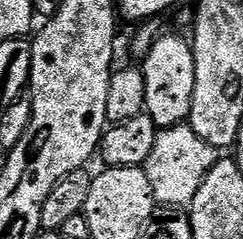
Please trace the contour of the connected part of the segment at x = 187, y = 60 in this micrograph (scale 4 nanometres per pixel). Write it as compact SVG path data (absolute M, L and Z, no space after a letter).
M161 34L142 59L142 70L146 81L145 112L158 129L178 127L187 120L194 101L194 65L196 58L192 44L180 35Z

